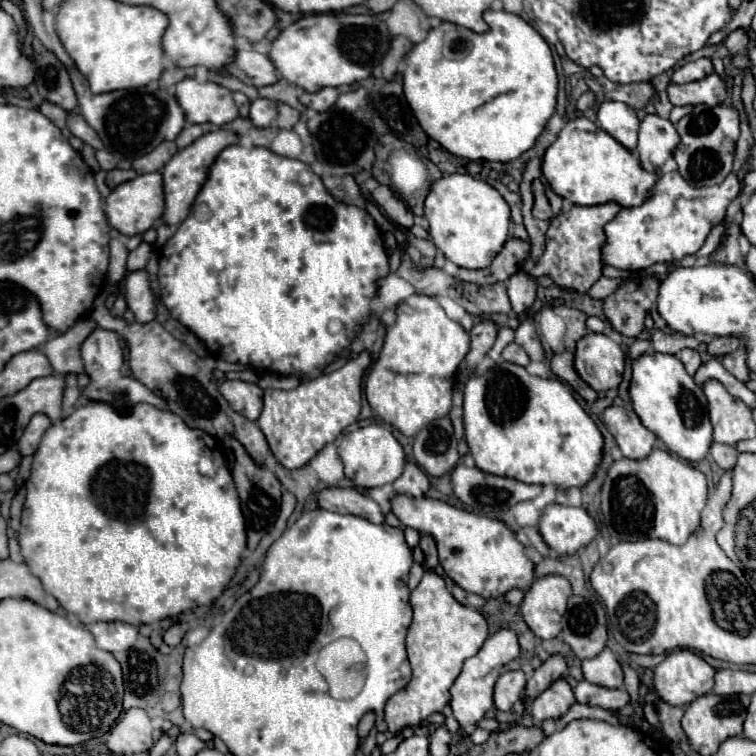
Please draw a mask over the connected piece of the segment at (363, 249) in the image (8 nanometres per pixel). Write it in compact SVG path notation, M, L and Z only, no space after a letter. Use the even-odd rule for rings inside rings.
M233 144L225 148L215 164L209 170L209 178L201 192L197 194L191 214L179 224L175 236L167 240L167 244L161 248L161 260L159 260L159 284L161 284L161 298L167 310L175 320L179 320L183 326L187 326L201 342L207 344L213 356L233 362L233 364L245 364L259 372L273 372L281 376L295 376L301 380L313 380L323 374L327 364L335 362L339 352L347 348L353 338L363 330L363 326L371 320L371 300L377 296L377 282L389 274L389 256L385 252L381 234L377 230L375 220L359 206L337 202L331 192L323 186L323 180L301 160L291 160L273 154L267 148L245 148L239 144ZM331 320L339 320L343 324L343 330L339 334L331 334L327 330Z

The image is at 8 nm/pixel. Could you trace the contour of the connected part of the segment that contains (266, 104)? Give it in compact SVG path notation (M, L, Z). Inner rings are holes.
M257 98L251 102L251 120L257 128L267 128L277 116L277 104L267 98Z

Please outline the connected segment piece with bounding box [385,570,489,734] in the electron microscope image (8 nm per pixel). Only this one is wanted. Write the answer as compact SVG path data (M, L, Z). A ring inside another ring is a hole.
M431 570L425 572L419 586L411 592L411 608L413 608L413 624L409 626L409 632L407 632L407 654L409 654L409 662L413 668L413 678L407 684L407 688L393 694L385 706L385 722L389 726L389 732L393 732L393 734L403 730L405 726L419 724L421 720L429 718L435 712L443 712L443 708L451 700L449 688L453 686L455 678L459 676L459 672L463 668L463 660L469 656L475 656L475 652L483 646L483 642L489 636L487 622L481 616L481 612L475 608L469 608L469 606L461 606L451 596L451 592L445 588L443 578Z

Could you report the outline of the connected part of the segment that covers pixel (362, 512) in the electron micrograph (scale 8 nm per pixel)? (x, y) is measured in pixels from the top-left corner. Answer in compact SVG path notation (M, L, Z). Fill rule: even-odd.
M325 488L317 494L317 504L331 512L361 516L371 522L385 522L379 504L375 504L369 496L357 492L355 488Z

